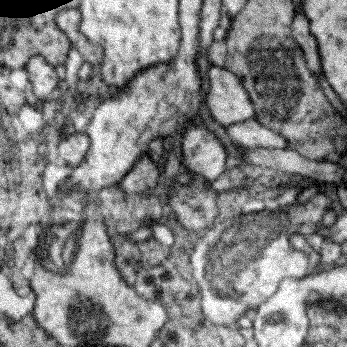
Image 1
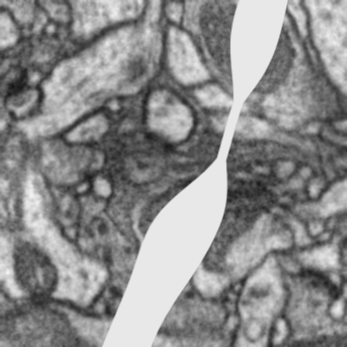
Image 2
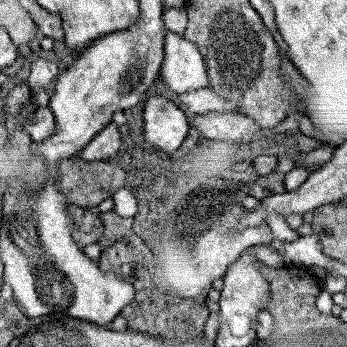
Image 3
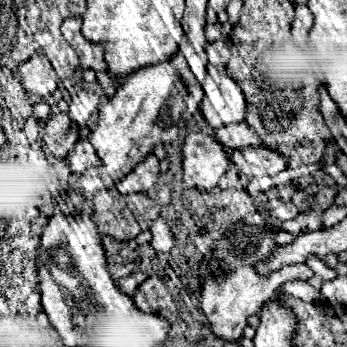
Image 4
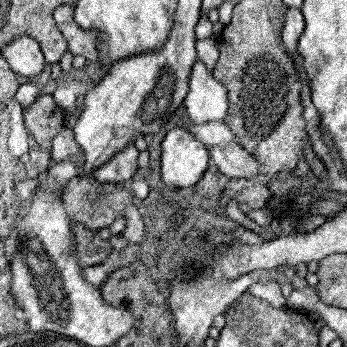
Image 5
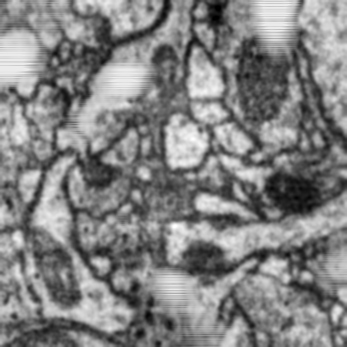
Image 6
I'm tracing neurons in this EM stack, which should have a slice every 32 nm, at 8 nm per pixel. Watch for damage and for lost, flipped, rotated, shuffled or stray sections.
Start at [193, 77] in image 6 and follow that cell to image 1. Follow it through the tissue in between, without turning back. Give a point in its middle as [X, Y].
[229, 104]

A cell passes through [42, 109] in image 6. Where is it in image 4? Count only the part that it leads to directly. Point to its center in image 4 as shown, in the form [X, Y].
[61, 135]

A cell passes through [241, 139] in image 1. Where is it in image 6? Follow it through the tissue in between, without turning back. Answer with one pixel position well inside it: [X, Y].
[209, 113]

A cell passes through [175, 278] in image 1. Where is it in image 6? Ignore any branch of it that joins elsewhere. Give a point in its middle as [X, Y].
[158, 331]

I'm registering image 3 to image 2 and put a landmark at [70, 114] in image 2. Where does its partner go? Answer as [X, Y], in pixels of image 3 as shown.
[84, 131]

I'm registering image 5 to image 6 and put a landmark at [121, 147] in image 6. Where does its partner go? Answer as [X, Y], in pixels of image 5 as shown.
[118, 162]

